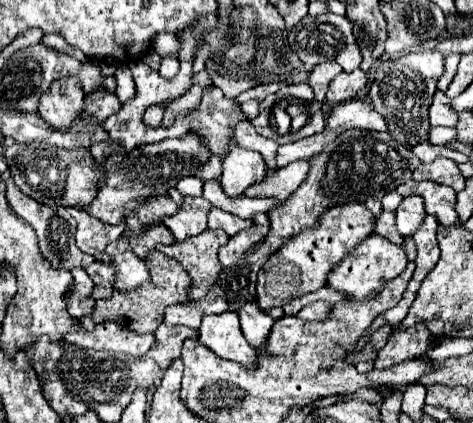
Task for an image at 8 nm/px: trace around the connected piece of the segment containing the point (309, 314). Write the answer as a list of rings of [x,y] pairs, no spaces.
[[[312,302],[308,306],[304,306],[298,312],[298,318],[302,318],[304,322],[312,322],[312,320],[324,320],[330,312],[330,304],[328,302]]]

